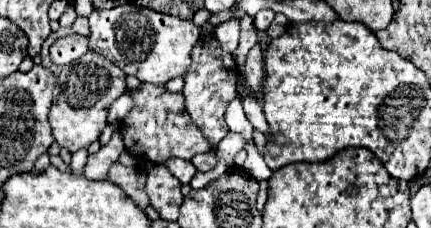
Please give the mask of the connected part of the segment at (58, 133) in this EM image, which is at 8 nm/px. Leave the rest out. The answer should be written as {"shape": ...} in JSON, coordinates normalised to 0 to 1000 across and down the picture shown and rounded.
{"shape":[[[183,79],[174,88],[169,114],[160,123],[137,123],[132,140],[118,140],[114,167],[100,193],[95,219],[95,281],[104,298],[114,298],[132,360],[128,360],[128,404],[123,404],[123,465],[114,491],[114,544],[123,561],[123,605],[142,649],[155,649],[160,667],[179,667],[188,649],[206,649],[220,614],[230,614],[230,588],[239,579],[244,544],[248,544],[248,482],[253,465],[295,395],[290,377],[290,325],[262,289],[253,263],[244,263],[244,298],[225,289],[225,281],[202,281],[202,272],[183,272],[183,307],[165,307],[165,289],[132,289],[118,272],[114,254],[114,184],[132,175],[137,158],[151,149],[197,149],[197,88]]]}

